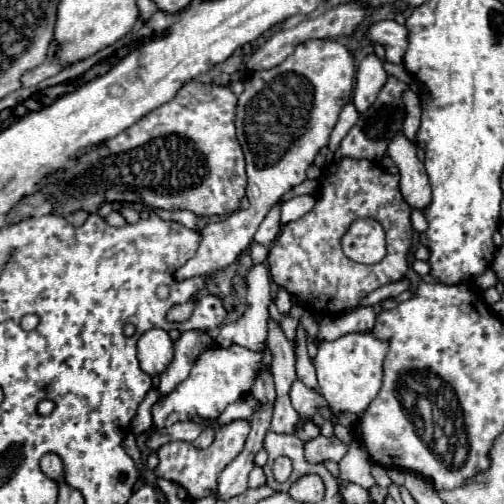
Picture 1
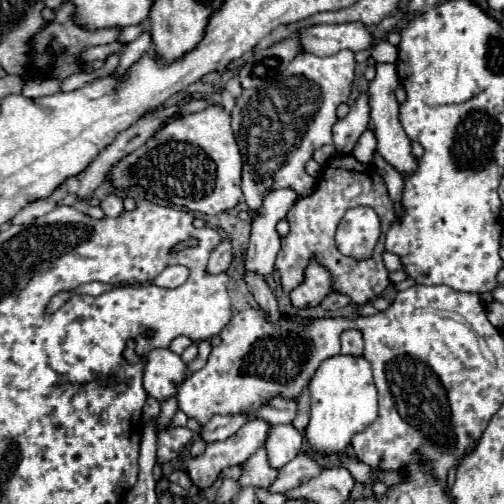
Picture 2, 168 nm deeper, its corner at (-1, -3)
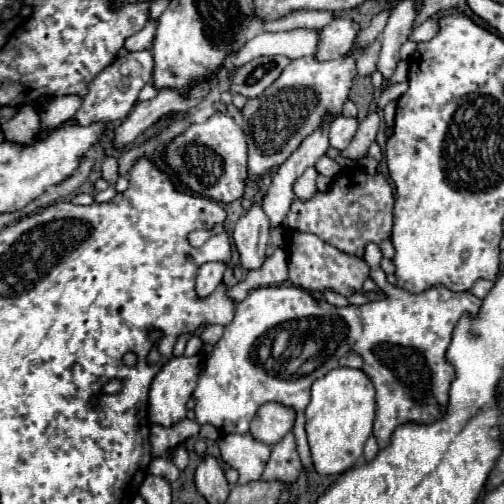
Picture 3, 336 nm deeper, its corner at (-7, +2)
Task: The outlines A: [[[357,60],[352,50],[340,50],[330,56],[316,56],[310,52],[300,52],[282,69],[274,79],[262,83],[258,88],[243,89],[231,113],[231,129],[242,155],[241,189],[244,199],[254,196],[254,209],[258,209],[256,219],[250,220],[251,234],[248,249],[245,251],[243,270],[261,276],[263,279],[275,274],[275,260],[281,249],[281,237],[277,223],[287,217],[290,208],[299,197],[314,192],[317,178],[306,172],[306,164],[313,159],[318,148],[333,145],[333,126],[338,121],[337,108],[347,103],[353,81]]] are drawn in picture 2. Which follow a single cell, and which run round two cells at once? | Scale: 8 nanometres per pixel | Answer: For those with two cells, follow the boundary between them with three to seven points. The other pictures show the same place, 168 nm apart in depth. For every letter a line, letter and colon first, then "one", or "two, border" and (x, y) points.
A: two, border (298, 197), (290, 188), (276, 188), (262, 199), (262, 205), (257, 208)

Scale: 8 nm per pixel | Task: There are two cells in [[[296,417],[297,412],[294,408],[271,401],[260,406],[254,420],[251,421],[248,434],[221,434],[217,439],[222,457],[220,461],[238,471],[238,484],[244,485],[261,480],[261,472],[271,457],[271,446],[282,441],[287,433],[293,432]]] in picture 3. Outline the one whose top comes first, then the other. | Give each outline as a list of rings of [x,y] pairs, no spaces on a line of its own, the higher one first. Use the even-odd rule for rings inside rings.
[[[275,401],[264,403],[251,421],[249,432],[254,439],[274,446],[282,441],[287,433],[293,432],[296,417],[297,412],[294,408],[275,403]]]
[[[221,434],[217,439],[221,460],[238,471],[238,484],[261,480],[261,472],[271,457],[271,446],[248,434]]]

